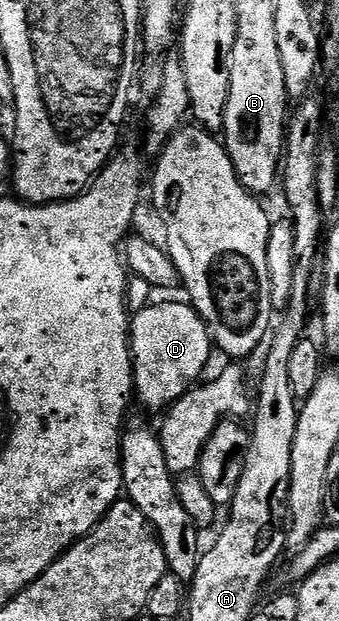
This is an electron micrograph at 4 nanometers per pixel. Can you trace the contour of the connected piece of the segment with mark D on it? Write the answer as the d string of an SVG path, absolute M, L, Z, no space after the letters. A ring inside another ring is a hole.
M189 301L156 302L147 304L131 317L130 352L134 356L137 401L142 401L150 410L162 412L203 377L201 374L210 362L212 341L210 327Z

